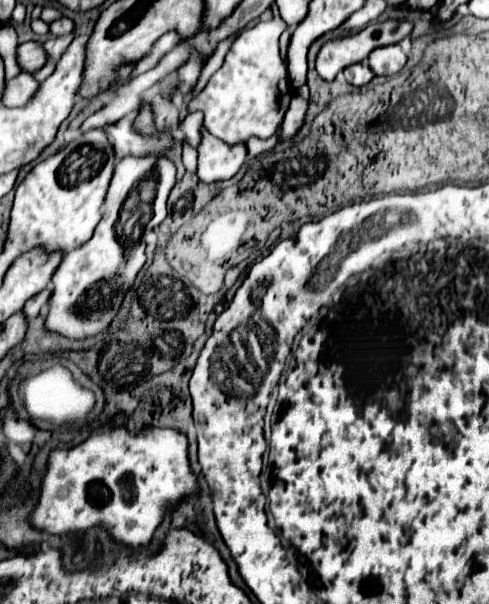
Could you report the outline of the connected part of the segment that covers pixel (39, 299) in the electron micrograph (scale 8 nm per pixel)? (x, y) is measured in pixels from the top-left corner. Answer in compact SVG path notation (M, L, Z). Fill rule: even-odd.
M45 289L43 293L39 293L39 295L35 295L33 299L29 299L29 301L25 303L25 307L23 307L23 313L25 313L25 317L27 317L27 319L35 319L35 317L39 315L41 307L47 303L49 295L51 295L51 291L49 291L49 289Z

